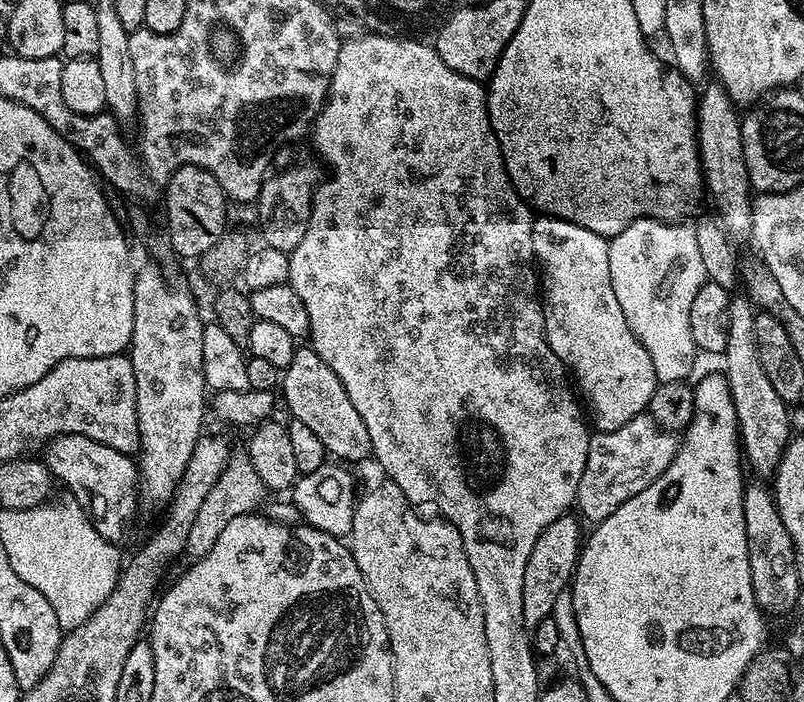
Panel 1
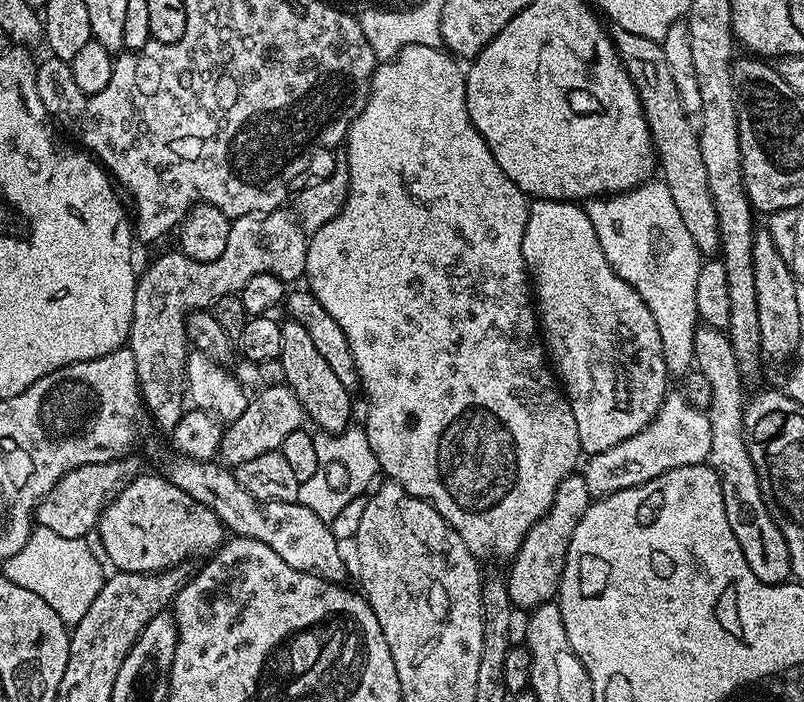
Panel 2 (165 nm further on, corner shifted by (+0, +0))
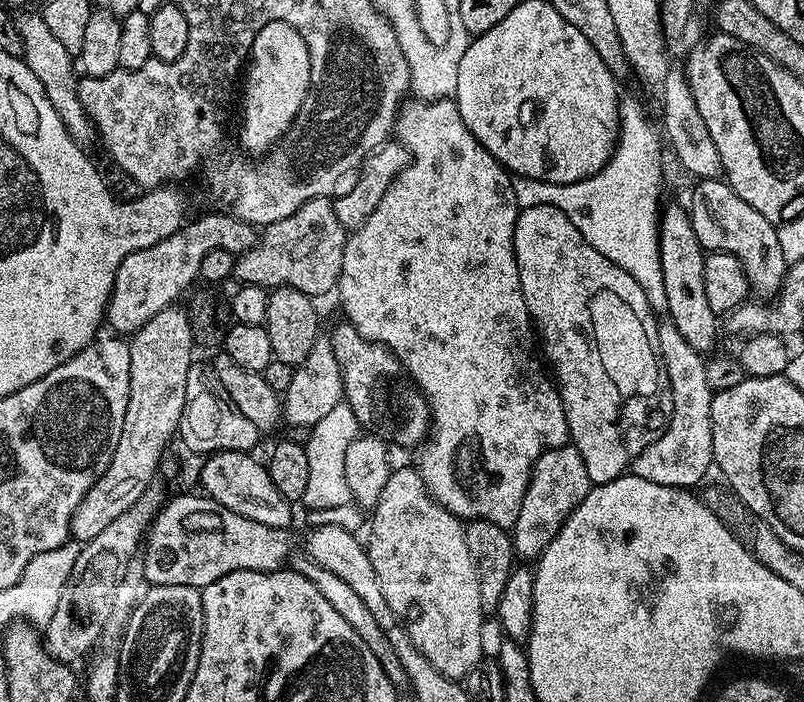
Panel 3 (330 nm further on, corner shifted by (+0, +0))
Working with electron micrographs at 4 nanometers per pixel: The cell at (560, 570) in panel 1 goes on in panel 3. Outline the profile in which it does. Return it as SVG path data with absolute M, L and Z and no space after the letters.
M575 446L551 448L540 455L532 467L532 476L528 479L528 489L522 498L518 518L510 529L515 555L519 559L521 556L524 562L539 558L546 546L550 546L558 530L562 530L566 518L570 518L570 514L593 486L590 474L586 474L582 454Z

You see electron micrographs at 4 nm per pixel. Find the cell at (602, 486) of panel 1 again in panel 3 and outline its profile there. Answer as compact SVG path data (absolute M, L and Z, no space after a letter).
M671 322L657 323L658 346L664 359L664 369L672 387L672 417L668 429L650 446L632 459L631 475L658 482L658 486L695 489L696 483L713 467L712 398L710 382L706 382L705 357L682 338L678 326Z

